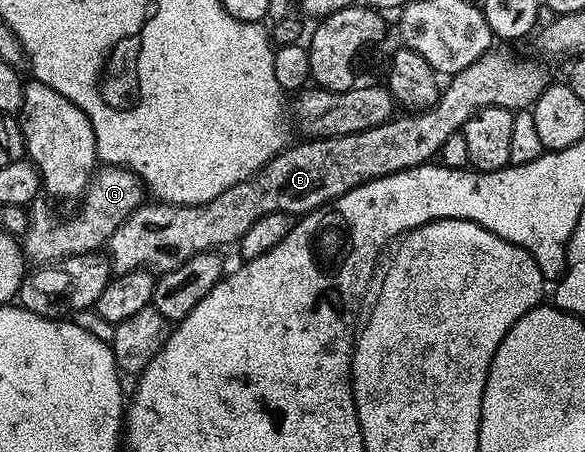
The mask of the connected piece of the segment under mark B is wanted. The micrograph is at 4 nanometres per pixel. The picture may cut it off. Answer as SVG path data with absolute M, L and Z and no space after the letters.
M492 46L477 62L465 66L456 76L450 77L442 85L439 100L432 108L420 111L418 114L403 114L400 120L388 118L384 124L373 126L364 132L355 132L352 136L331 136L328 140L314 138L304 139L304 144L284 147L276 156L252 174L248 180L237 182L237 186L229 186L217 198L204 204L169 204L166 202L144 203L136 210L111 236L109 241L109 259L116 273L135 272L138 268L148 270L159 268L160 273L172 272L181 262L193 258L196 252L223 250L226 244L238 245L239 239L265 214L274 212L289 212L306 214L336 200L341 194L353 190L370 180L388 176L394 172L404 172L410 168L434 161L440 155L445 140L449 134L460 131L463 123L470 116L476 115L480 108L509 108L512 110L527 110L541 98L547 85L552 83L553 76L547 73L547 68L539 60L530 60L527 56L514 56L507 46Z

